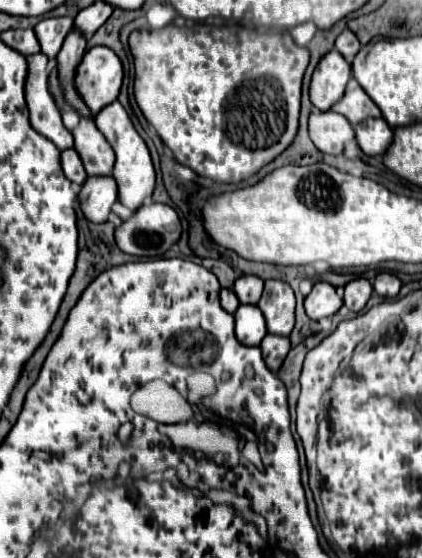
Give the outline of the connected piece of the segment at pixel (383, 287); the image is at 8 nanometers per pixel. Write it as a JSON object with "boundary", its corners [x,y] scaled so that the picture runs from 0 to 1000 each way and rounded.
{"boundary":[[[903,487],[903,491],[893,491],[893,498],[884,505],[884,516],[908,534],[936,534],[950,520],[950,502],[936,491]]]}

